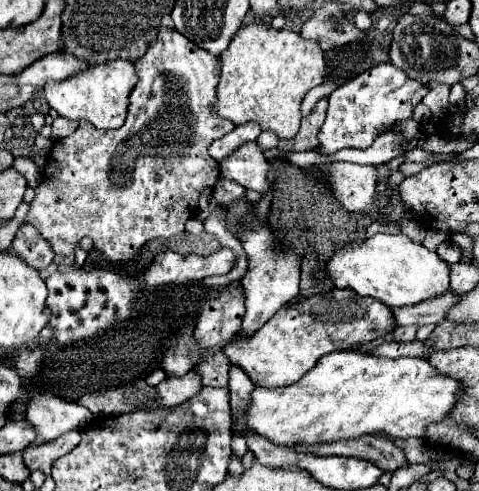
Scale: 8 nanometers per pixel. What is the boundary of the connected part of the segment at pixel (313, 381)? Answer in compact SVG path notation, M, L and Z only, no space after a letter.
M341 350L319 358L313 370L299 382L283 388L255 388L251 394L251 406L245 418L237 418L233 424L235 434L243 434L245 428L267 436L273 444L317 444L335 442L347 438L359 438L363 434L387 434L393 438L425 436L425 428L437 420L445 420L451 410L463 400L461 380L439 374L427 358L385 358L359 350Z

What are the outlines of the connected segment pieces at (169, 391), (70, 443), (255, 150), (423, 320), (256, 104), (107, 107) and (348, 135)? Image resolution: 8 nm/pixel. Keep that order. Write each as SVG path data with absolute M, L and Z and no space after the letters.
M187 372L187 376L181 378L165 378L161 384L157 384L159 400L163 408L175 408L183 404L185 400L191 400L197 396L203 388L201 376L197 372Z
M67 432L55 440L49 440L37 446L27 446L23 450L23 462L31 472L41 470L43 474L49 474L53 460L65 456L77 444L79 444L79 432Z
M257 142L241 144L219 162L219 168L225 178L239 182L247 190L255 190L263 196L269 194L269 160Z
M443 294L431 300L425 300L423 304L413 304L413 306L405 306L405 308L393 308L393 326L409 326L409 324L441 324L445 318L445 312L449 310L449 304L453 304L453 300L457 300L457 294Z
M253 20L233 34L229 48L219 56L219 66L217 114L235 126L255 120L279 138L295 136L301 122L301 100L325 76L323 50L317 42L305 40L293 30L275 30L263 20Z
M111 60L105 64L95 64L83 68L71 78L61 82L49 80L43 86L43 96L47 104L69 120L89 120L97 128L119 128L127 116L127 98L133 86L137 84L135 68L129 60Z
M391 62L377 64L369 72L349 80L329 96L325 124L319 130L319 150L323 156L335 154L341 148L369 148L377 130L411 118L411 110L425 98L429 88L395 68Z

